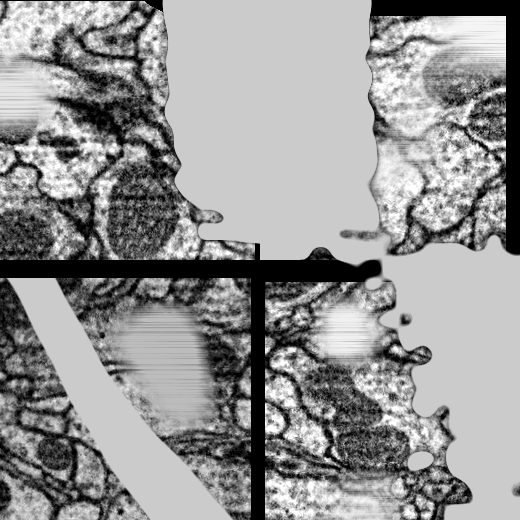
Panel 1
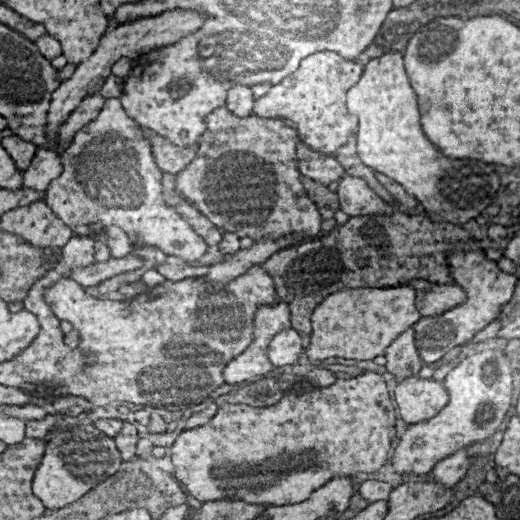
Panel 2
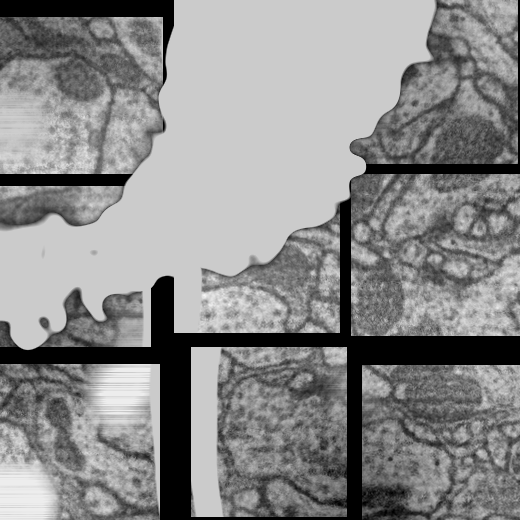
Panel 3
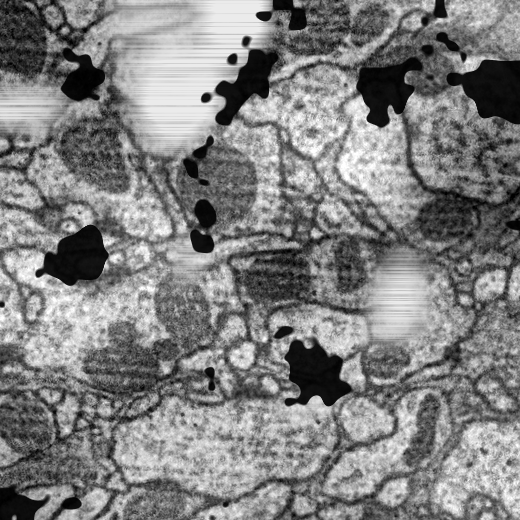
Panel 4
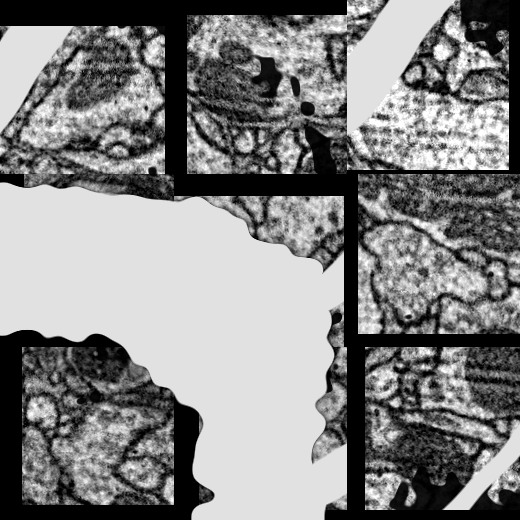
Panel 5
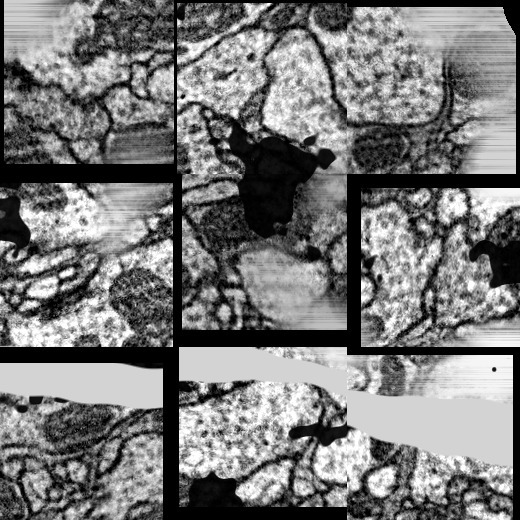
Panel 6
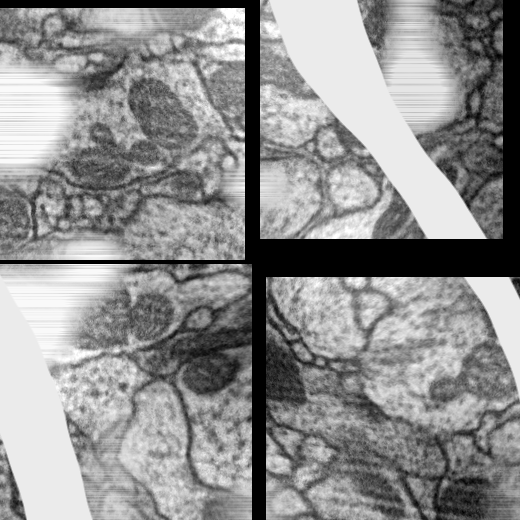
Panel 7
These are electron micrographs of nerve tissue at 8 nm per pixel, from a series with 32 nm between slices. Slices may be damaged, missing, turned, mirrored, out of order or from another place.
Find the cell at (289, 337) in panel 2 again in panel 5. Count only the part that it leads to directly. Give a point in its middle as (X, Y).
(442, 50)

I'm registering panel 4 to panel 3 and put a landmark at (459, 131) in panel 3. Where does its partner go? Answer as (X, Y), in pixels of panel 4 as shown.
(101, 128)

